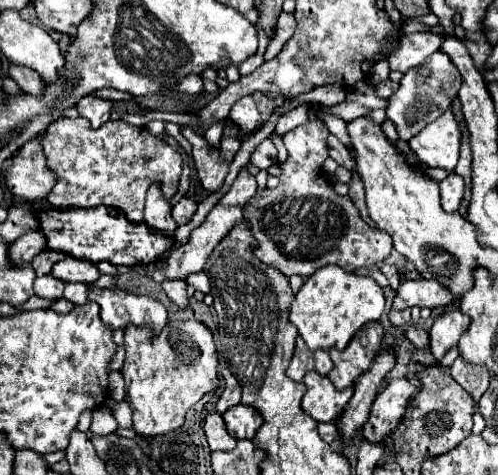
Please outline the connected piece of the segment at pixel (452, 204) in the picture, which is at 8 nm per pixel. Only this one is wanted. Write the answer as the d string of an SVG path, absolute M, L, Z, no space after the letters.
M450 173L442 183L440 183L440 193L442 193L442 209L446 213L458 211L462 197L466 191L466 183L458 173Z

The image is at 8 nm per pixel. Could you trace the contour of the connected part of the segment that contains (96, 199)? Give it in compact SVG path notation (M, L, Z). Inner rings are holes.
M62 117L46 129L42 145L50 169L60 177L46 197L56 207L106 205L124 211L130 221L140 223L144 195L150 183L160 181L168 199L178 191L182 155L166 145L160 137L150 135L144 127L134 127L126 121L108 121L100 129L92 129L82 117Z

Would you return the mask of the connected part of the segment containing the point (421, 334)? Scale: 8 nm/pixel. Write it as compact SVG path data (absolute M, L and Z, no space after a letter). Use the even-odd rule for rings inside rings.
M410 327L406 335L408 335L408 339L410 339L418 349L428 347L428 331L424 331L422 327Z

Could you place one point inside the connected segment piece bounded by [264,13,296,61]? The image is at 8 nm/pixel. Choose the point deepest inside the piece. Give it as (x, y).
(286, 24)

